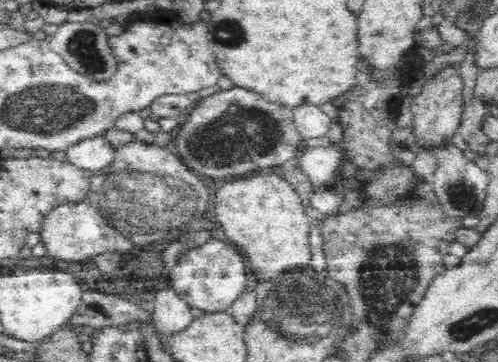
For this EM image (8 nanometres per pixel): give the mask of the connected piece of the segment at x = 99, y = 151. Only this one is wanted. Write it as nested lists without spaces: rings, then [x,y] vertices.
[[[104,135],[82,140],[64,152],[66,162],[91,173],[110,166],[115,158],[115,149]]]

